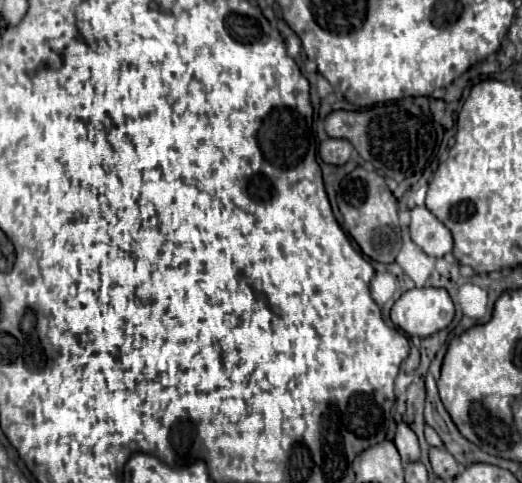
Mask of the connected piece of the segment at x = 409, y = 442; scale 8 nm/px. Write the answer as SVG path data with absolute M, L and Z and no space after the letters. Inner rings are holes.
M399 422L393 442L395 442L403 462L417 462L419 460L419 454L421 454L419 452L419 440L417 440L415 432L409 428L409 424Z

